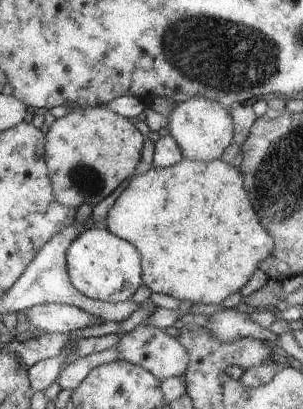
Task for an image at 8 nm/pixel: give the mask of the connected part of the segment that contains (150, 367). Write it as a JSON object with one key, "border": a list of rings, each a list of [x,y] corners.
{"border":[[[140,324],[135,329],[124,333],[115,344],[118,348],[118,361],[126,361],[151,372],[158,380],[182,376],[189,365],[189,354],[184,345],[174,337],[168,335],[165,329],[153,325]]]}

